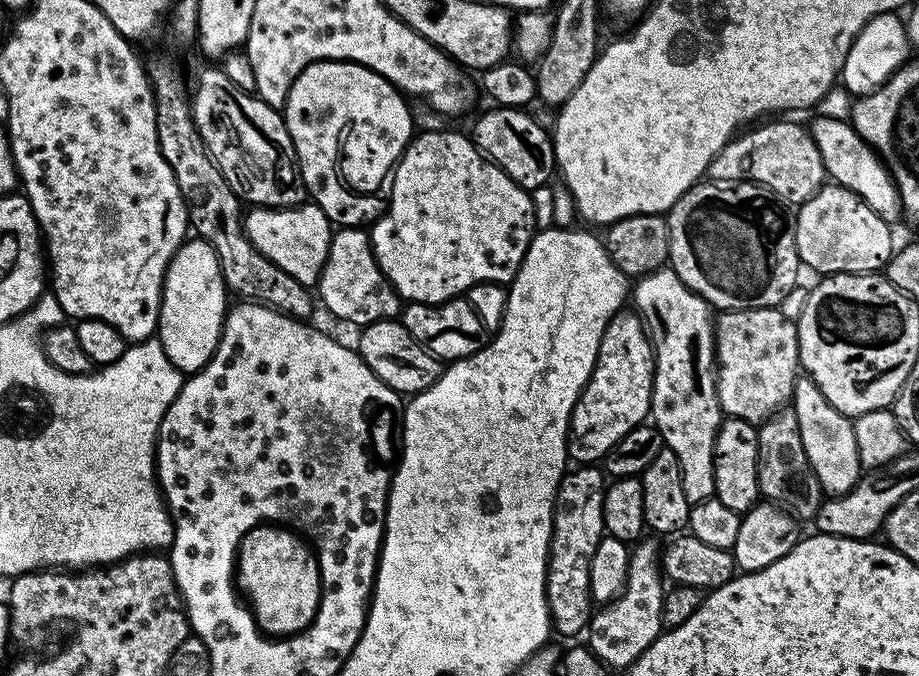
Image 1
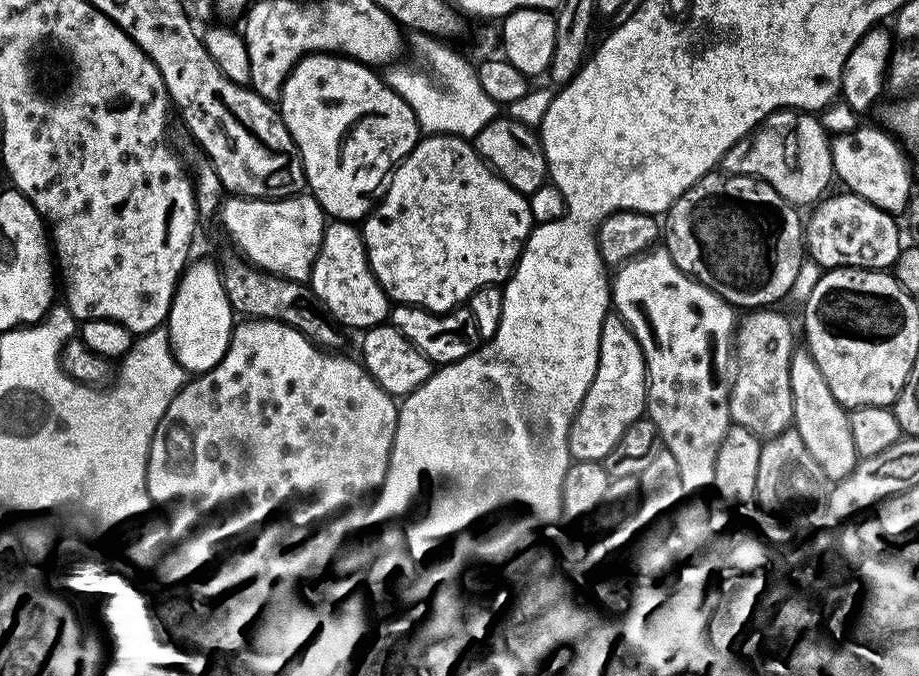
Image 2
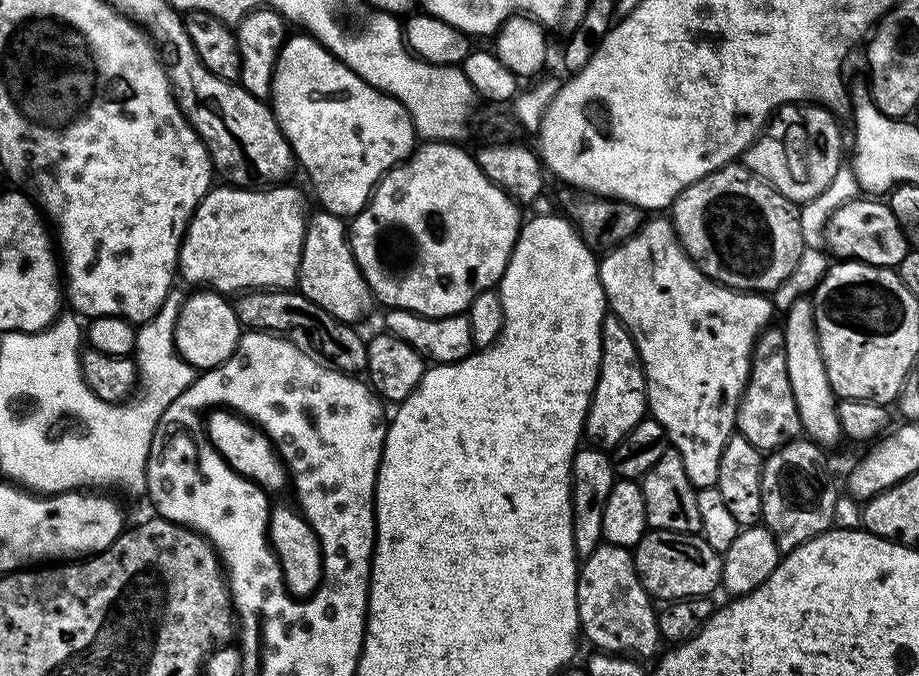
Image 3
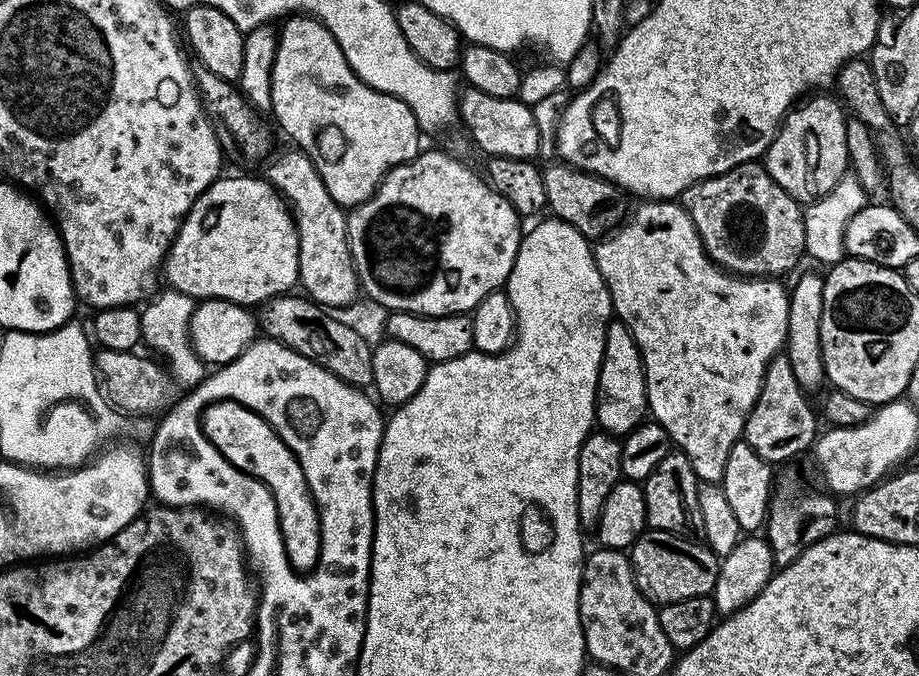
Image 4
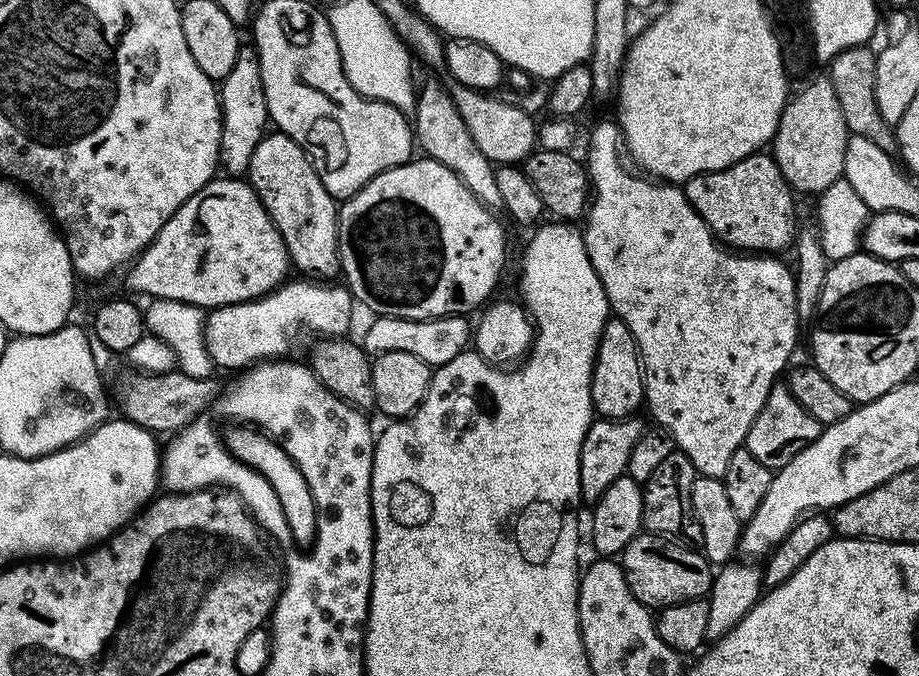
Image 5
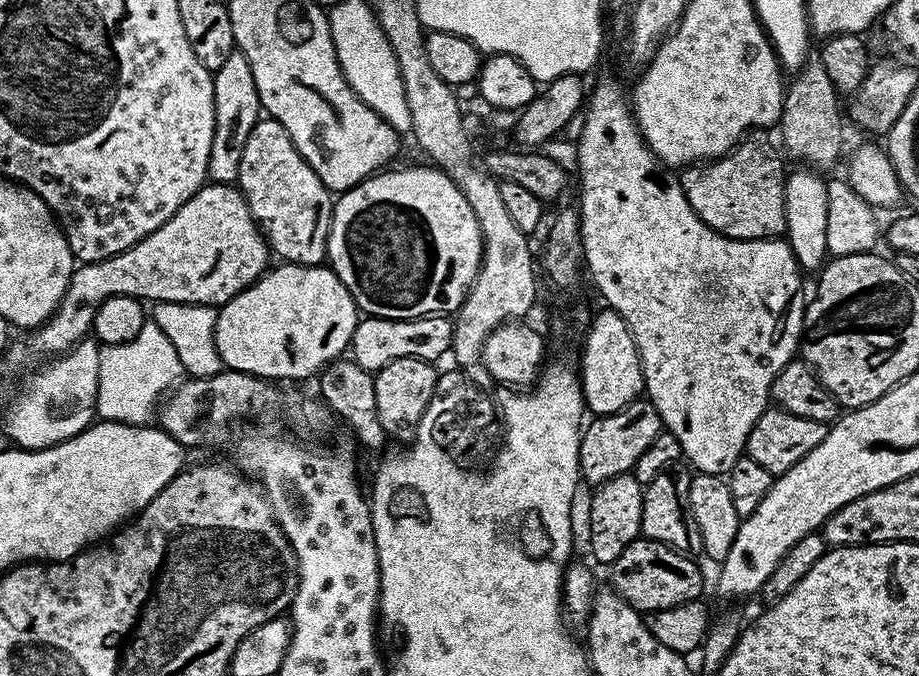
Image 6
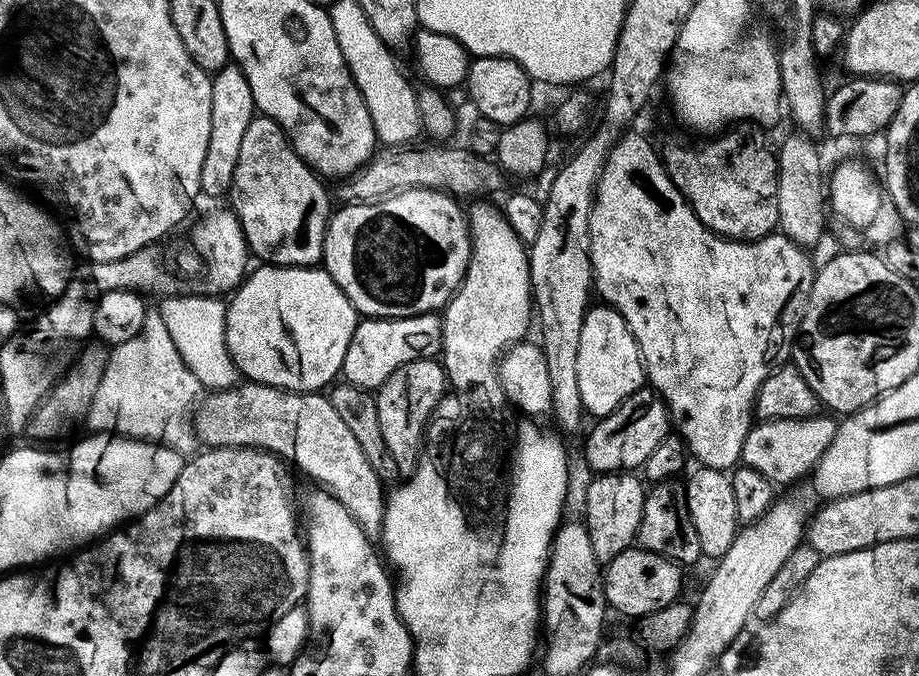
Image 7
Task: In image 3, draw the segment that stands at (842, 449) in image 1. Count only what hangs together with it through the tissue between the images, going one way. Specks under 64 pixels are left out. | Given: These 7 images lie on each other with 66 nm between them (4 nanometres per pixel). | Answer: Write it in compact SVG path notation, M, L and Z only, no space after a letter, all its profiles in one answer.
M811 299L794 301L784 316L782 331L786 374L790 374L790 388L794 390L794 400L798 406L803 435L821 446L836 444L842 440L836 409L838 397L830 386L830 378L826 374L826 362L822 358L822 350L818 342L815 303Z

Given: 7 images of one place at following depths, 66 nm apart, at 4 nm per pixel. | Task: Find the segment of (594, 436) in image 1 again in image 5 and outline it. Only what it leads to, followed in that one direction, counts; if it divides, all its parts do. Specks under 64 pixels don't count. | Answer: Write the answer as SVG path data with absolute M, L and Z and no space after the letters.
M610 318L600 335L596 364L592 368L592 407L595 415L605 420L622 420L633 415L636 407L644 403L644 374L634 334L630 334L619 318Z

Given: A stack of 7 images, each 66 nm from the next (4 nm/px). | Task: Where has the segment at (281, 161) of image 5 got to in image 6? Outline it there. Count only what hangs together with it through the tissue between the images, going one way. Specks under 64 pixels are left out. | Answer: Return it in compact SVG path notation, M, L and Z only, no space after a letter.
M260 118L253 132L246 140L245 150L242 151L241 165L235 183L248 204L250 214L256 219L256 225L264 233L268 247L273 253L281 257L281 261L289 264L307 264L320 266L325 263L328 255L328 231L332 221L333 193L318 178L318 174L302 158L300 151L294 146L290 134L277 120Z

